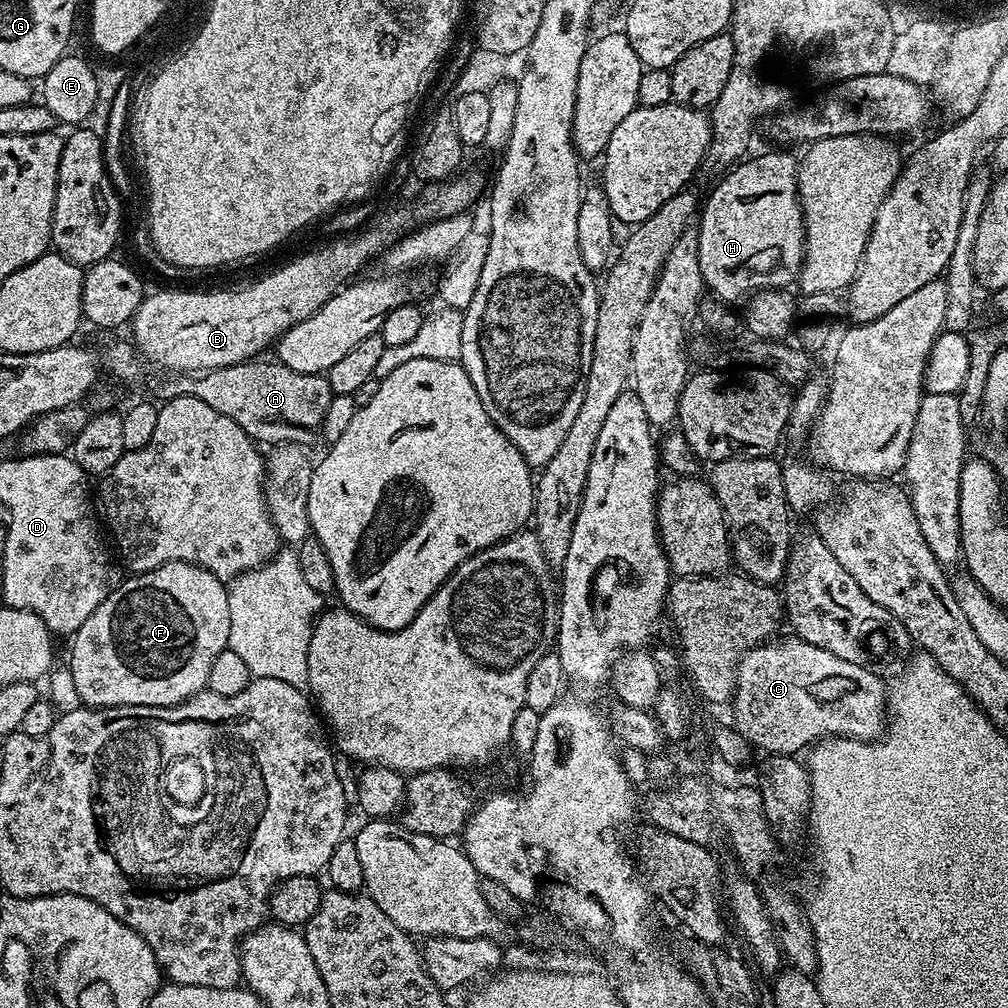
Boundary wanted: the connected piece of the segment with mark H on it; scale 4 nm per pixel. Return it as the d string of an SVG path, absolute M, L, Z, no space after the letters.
M724 179L717 183L717 188L708 196L708 201L703 201L702 211L699 213L698 231L698 262L702 270L702 278L704 279L704 287L717 300L723 302L733 302L732 300L743 301L745 298L751 297L753 292L759 292L766 288L779 288L781 290L789 287L788 283L795 281L800 275L800 264L804 260L804 219L802 218L802 210L800 209L800 199L796 193L796 184L727 184Z

